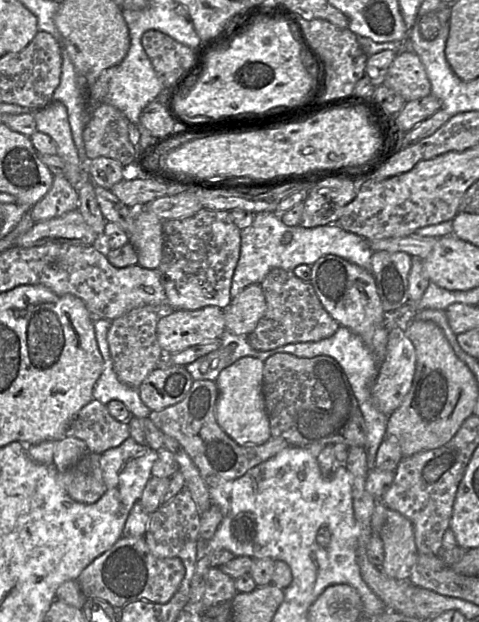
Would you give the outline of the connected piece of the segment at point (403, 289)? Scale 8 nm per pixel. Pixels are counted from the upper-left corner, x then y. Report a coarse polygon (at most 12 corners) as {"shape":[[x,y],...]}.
{"shape":[[376,251],[371,273],[385,313],[410,302],[405,252]]}

